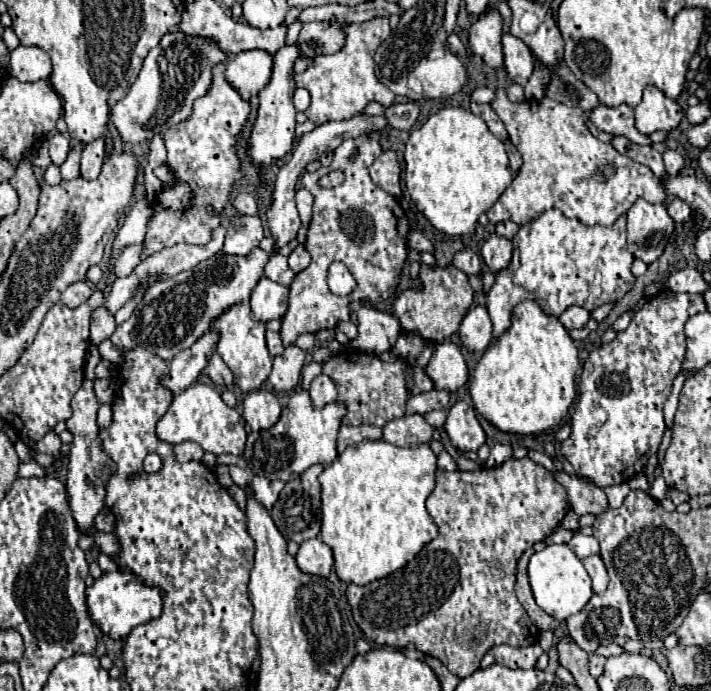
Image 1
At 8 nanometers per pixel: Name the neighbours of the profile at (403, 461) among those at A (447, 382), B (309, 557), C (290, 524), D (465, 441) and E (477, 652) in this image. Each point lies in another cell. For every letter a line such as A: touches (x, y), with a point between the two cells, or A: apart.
A: apart
B: touches (330, 549)
C: touches (320, 493)
D: apart
E: touches (420, 549)

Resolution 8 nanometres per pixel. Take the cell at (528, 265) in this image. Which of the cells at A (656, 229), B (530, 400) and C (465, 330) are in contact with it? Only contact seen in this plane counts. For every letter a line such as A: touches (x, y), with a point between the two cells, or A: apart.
A: touches (626, 238)
B: touches (527, 300)
C: touches (490, 319)

